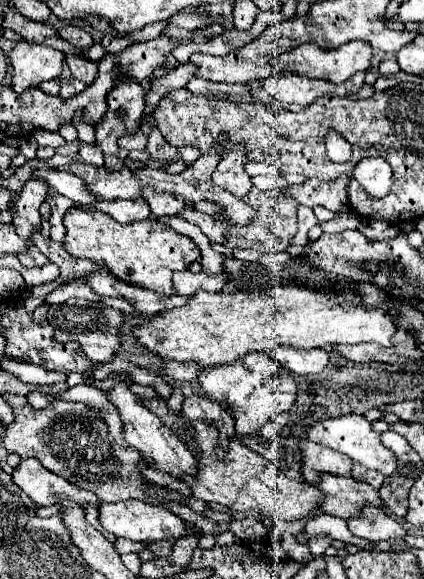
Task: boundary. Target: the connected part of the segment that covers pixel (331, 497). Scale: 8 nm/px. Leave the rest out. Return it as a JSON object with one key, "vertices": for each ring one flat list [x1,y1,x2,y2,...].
{"vertices":[[321,474,315,486,323,492,323,500,319,504,321,512,331,516,345,518,355,516,361,506,381,506,379,492,353,478]]}

